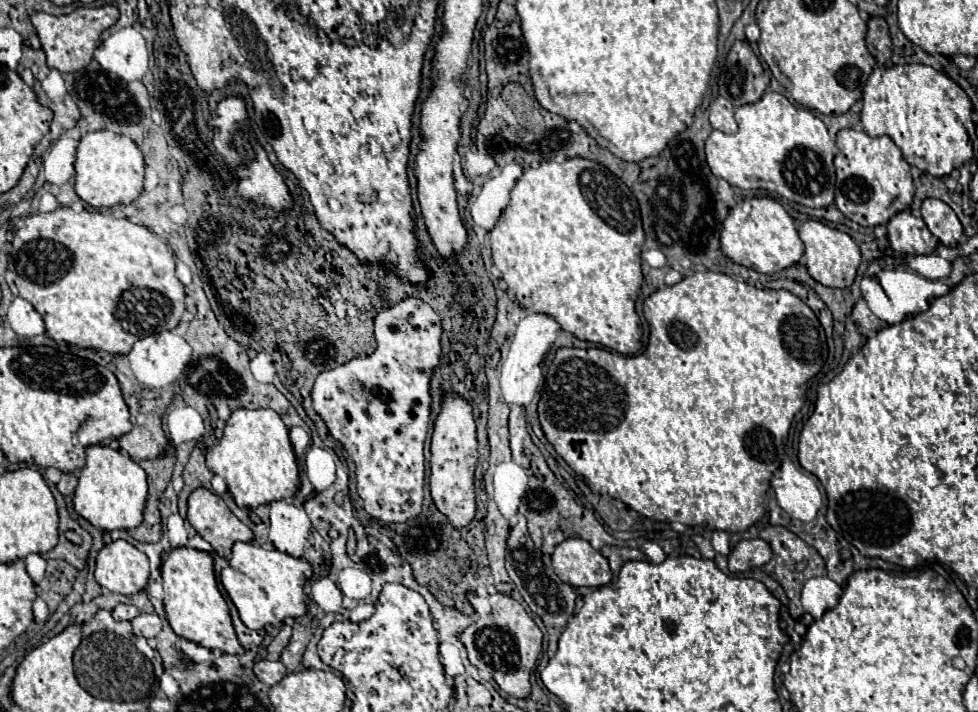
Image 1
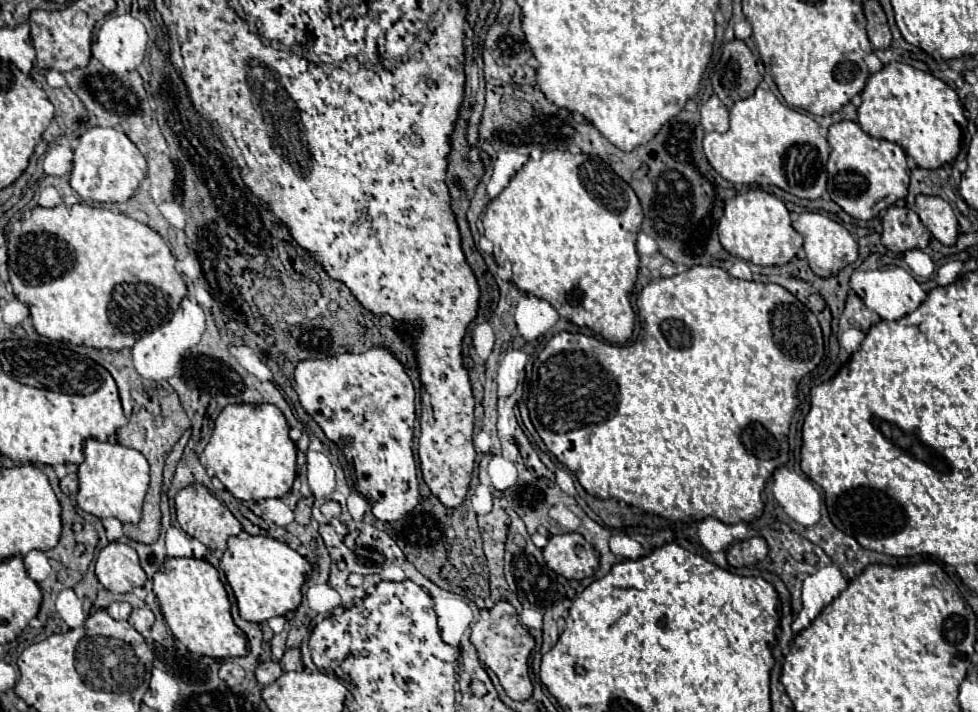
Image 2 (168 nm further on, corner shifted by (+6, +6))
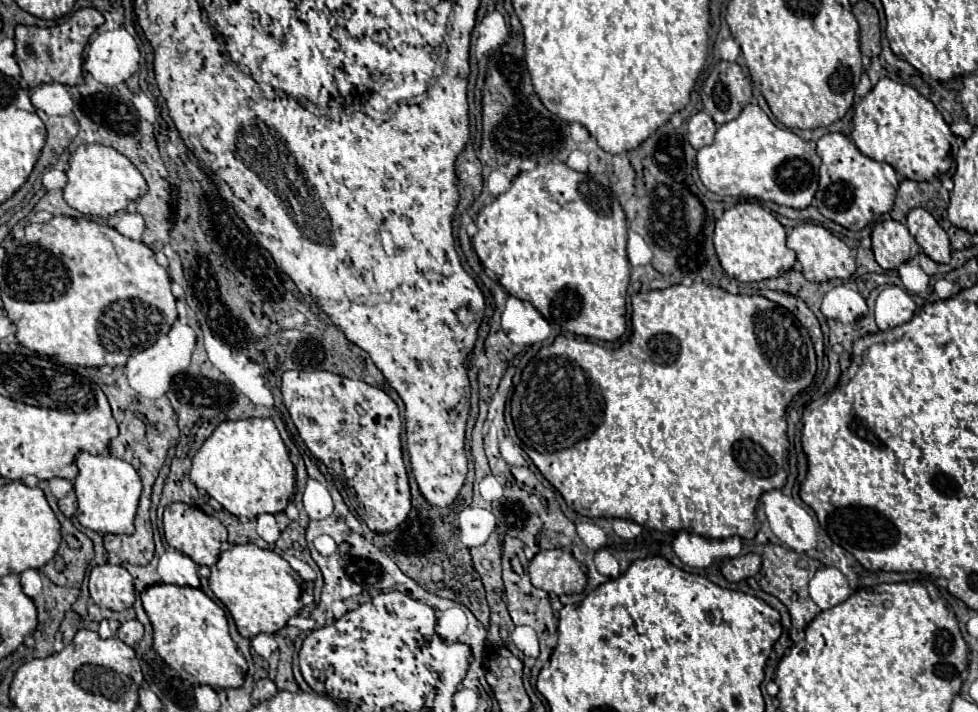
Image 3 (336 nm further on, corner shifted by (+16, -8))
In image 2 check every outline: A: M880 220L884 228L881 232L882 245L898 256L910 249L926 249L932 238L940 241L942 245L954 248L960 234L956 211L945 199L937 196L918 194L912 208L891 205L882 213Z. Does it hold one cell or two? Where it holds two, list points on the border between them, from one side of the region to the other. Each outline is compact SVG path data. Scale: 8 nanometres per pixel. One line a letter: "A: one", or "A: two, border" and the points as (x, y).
A: two, border (914, 207), (915, 213), (933, 237)

